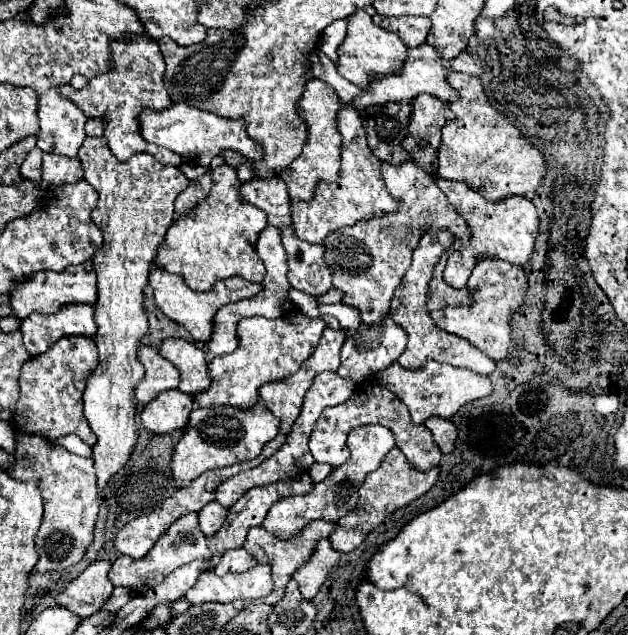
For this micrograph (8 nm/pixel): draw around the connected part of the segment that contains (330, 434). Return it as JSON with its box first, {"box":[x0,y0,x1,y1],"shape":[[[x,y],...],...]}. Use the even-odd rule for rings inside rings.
{"box":[310,380,442,468],"shape":[[[366,380],[362,384],[356,386],[354,396],[340,406],[332,406],[332,408],[324,408],[324,412],[320,414],[312,434],[310,434],[310,452],[314,456],[316,462],[326,462],[330,466],[340,466],[348,460],[350,452],[346,446],[346,438],[350,434],[350,430],[364,426],[364,424],[382,424],[384,428],[388,428],[394,438],[396,438],[396,446],[404,452],[404,456],[412,462],[418,464],[418,468],[434,468],[438,466],[442,452],[440,448],[434,444],[430,430],[424,424],[414,424],[410,420],[408,408],[386,388],[382,388],[376,380]]]}

